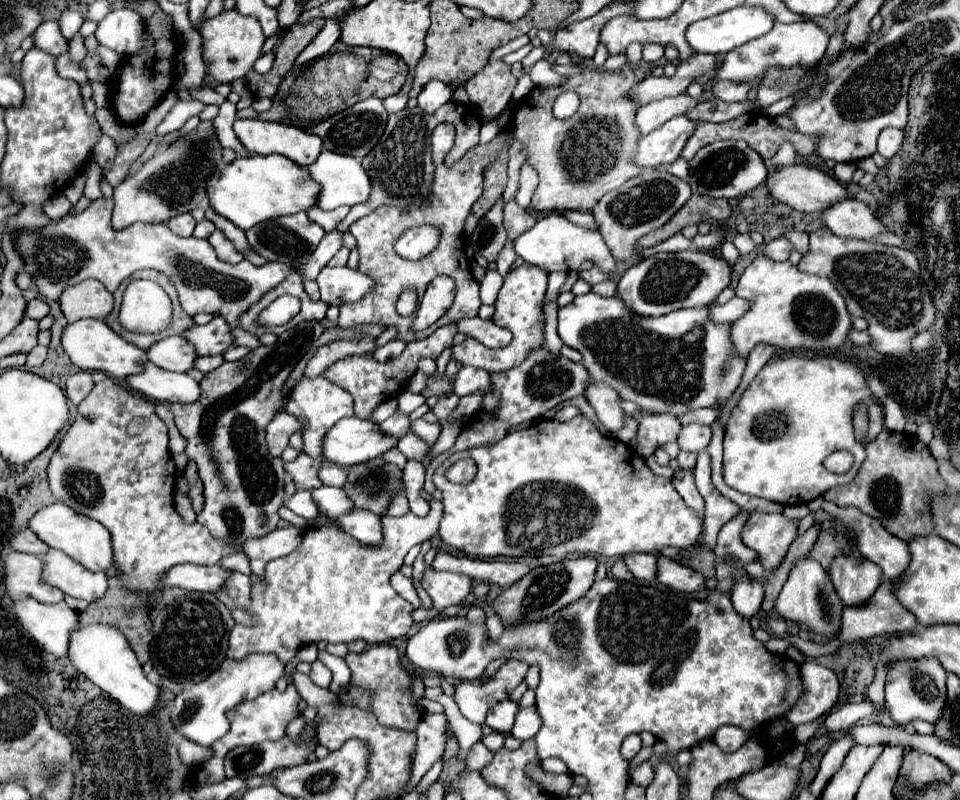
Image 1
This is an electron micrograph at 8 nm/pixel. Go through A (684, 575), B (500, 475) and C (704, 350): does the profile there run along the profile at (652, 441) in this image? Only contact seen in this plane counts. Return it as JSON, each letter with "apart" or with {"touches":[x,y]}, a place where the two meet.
{"A":"apart","B":{"touches":[639,454]},"C":{"touches":[661,413]}}

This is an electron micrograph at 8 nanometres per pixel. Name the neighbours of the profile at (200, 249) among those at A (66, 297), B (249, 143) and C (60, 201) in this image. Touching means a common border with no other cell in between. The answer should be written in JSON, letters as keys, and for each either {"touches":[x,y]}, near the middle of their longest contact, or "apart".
{"A":{"touches":[82,281]},"B":"apart","C":{"touches":[61,217]}}

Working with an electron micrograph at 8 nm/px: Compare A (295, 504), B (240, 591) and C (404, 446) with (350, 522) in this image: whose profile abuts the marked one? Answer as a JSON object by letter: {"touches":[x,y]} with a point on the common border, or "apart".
{"A":"apart","B":"apart","C":"apart"}

